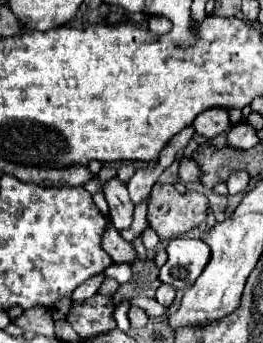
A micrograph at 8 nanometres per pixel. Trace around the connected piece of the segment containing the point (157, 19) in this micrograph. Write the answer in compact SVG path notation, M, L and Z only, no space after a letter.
M151 16L151 20L149 20L149 28L153 30L153 32L157 32L157 36L161 36L161 34L167 34L169 30L171 30L171 22L167 20L167 18L163 18L163 16Z

